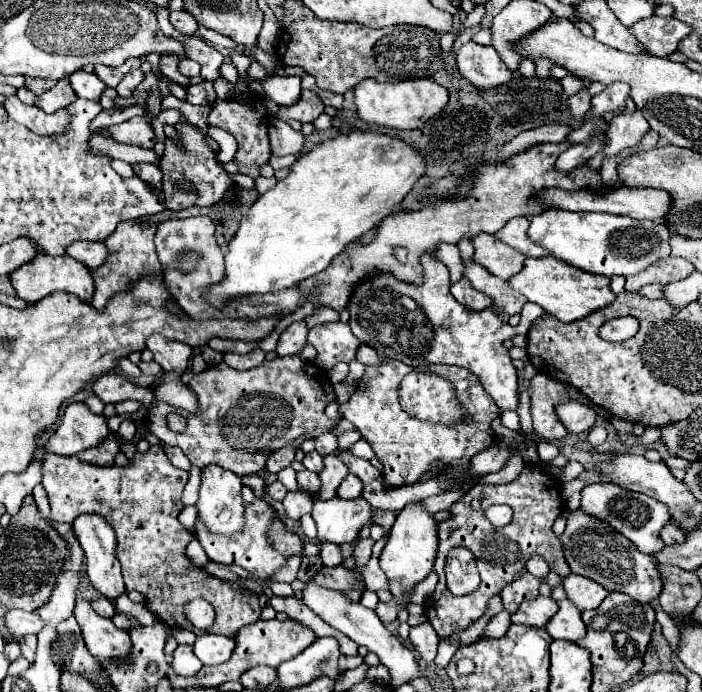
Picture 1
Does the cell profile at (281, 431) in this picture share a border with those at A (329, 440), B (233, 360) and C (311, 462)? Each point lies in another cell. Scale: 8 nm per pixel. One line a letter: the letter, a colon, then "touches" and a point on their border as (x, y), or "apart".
A: touches (322, 433)
B: touches (242, 369)
C: apart

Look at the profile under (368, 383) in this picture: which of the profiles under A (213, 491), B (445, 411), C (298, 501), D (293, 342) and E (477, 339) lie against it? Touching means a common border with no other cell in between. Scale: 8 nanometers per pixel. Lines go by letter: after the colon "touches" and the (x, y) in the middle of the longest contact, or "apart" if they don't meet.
A: apart
B: touches (419, 417)
C: apart
D: apart
E: touches (472, 373)

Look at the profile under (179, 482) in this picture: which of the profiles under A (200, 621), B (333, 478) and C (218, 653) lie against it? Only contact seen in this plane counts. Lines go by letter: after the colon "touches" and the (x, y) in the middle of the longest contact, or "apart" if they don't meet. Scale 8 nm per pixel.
A: touches (191, 621)
B: apart
C: touches (217, 634)

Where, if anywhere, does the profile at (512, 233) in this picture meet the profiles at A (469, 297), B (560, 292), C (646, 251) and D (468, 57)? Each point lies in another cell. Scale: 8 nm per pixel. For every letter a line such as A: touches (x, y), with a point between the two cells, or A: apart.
A: apart
B: touches (536, 257)
C: touches (533, 241)
D: apart

